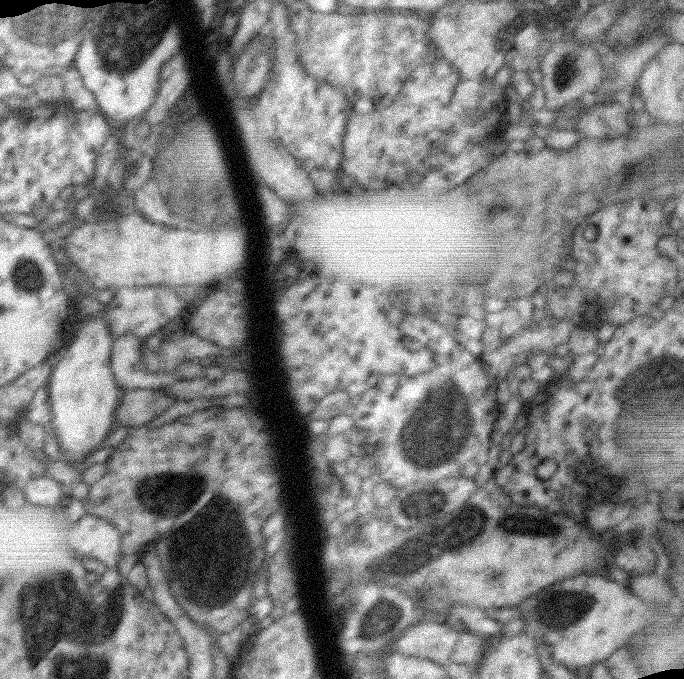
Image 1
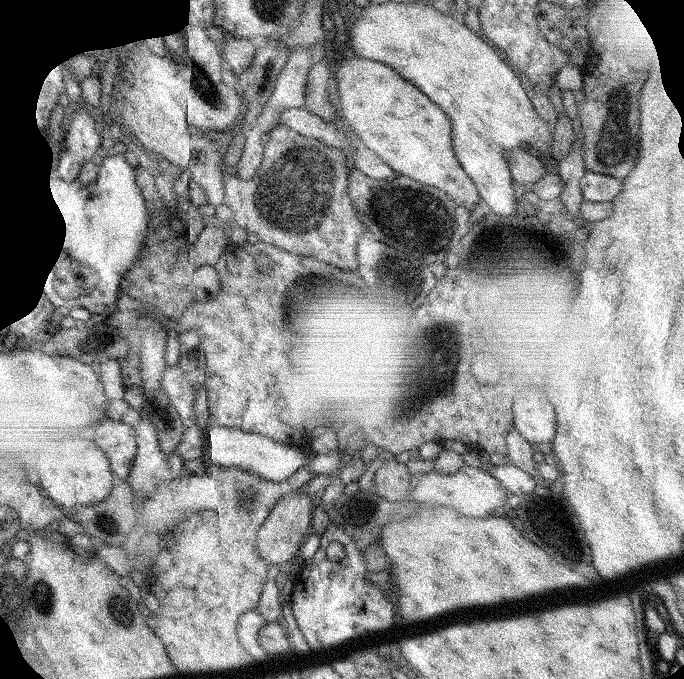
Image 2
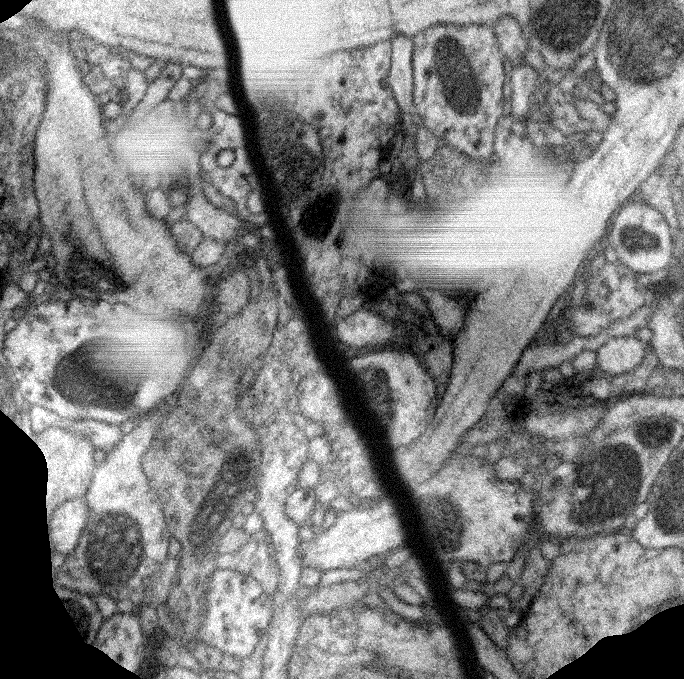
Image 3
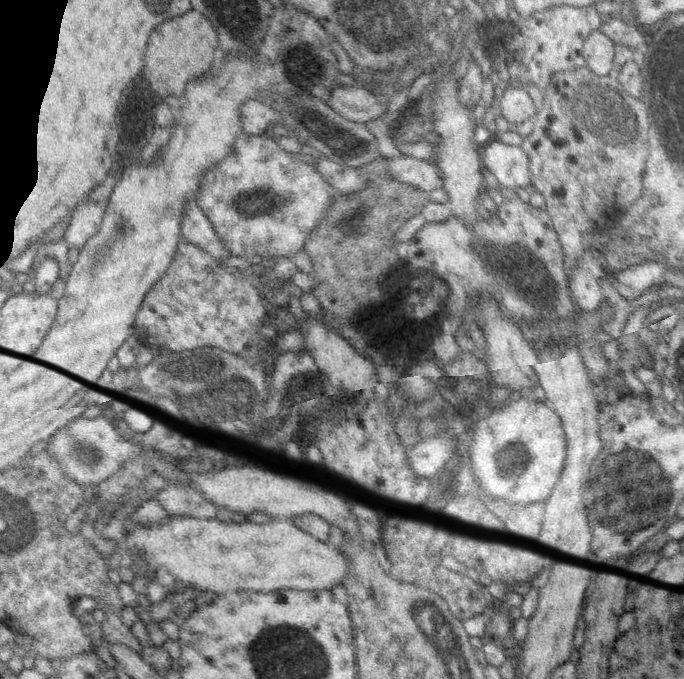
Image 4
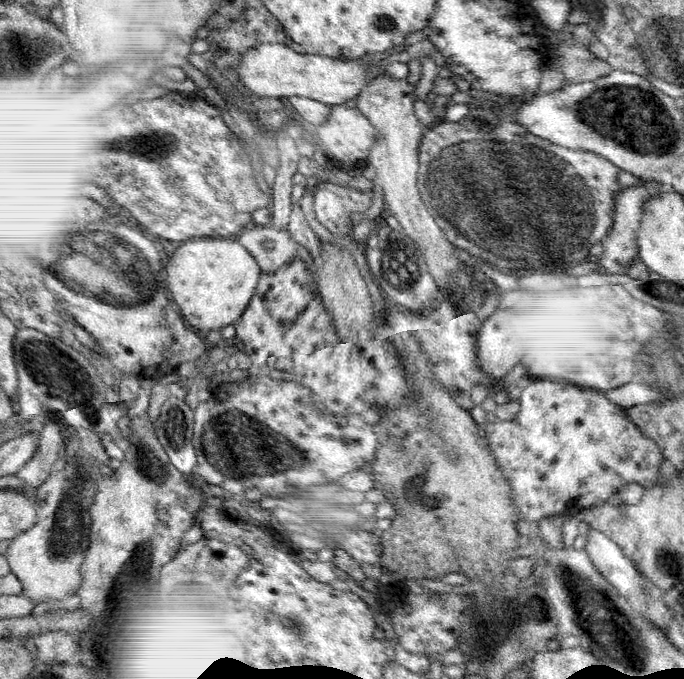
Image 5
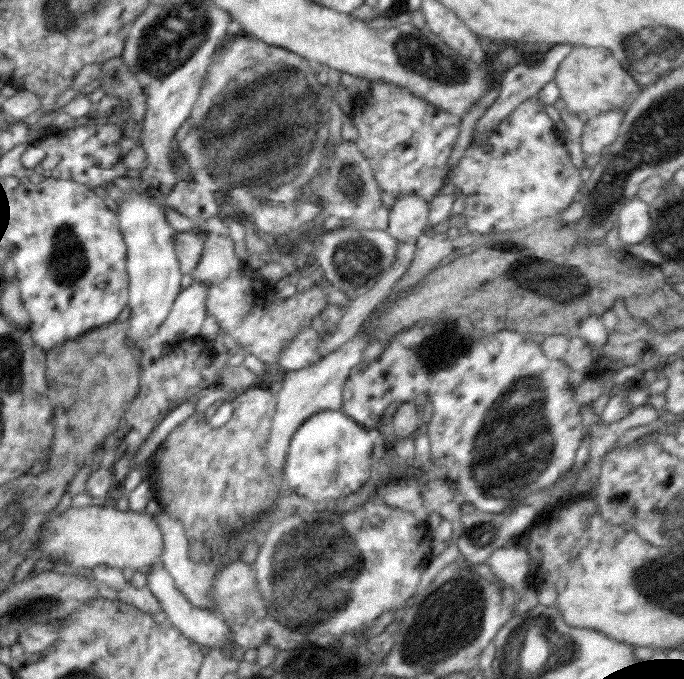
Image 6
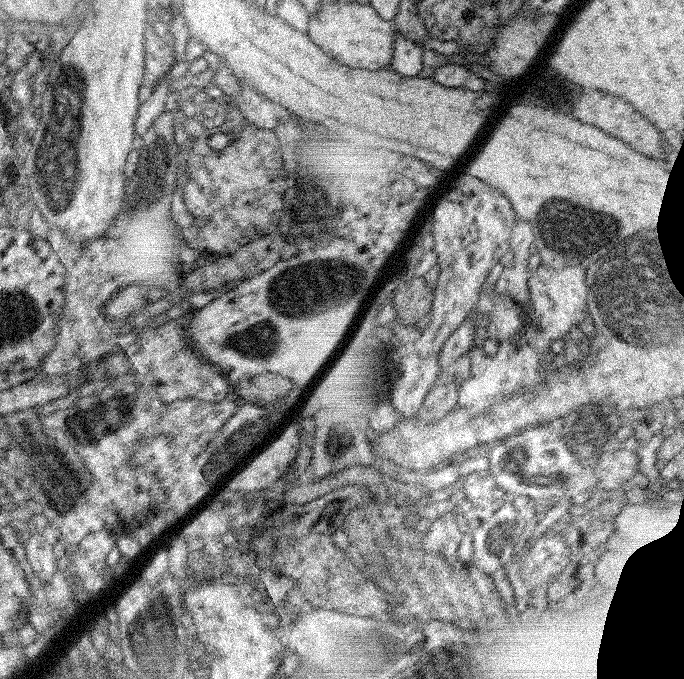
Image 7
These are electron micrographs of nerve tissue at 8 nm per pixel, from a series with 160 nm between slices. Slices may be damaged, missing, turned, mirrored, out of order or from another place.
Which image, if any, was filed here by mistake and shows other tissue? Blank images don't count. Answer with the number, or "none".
2

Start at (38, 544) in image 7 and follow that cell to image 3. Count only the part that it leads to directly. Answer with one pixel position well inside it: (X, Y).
(255, 558)

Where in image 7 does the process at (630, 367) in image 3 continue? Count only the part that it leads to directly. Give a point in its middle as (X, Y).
(443, 539)

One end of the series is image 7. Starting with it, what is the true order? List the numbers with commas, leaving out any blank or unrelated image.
7, 3, 4, 6, 5, 1

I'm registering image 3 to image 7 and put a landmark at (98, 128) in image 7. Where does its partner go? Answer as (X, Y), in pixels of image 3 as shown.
(108, 201)

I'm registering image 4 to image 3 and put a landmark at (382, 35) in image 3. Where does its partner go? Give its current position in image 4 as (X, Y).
(184, 241)

